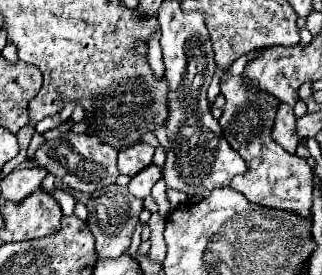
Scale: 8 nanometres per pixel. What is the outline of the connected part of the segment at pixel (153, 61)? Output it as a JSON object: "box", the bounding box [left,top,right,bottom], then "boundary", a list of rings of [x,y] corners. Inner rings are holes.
{"box":[148,31,164,77],"boundary":[[[160,31],[152,37],[152,41],[150,41],[150,45],[148,45],[148,61],[150,61],[150,67],[156,71],[156,75],[162,77],[162,73],[164,73],[164,63],[162,63],[162,51],[160,51],[158,39],[160,39]]]}

